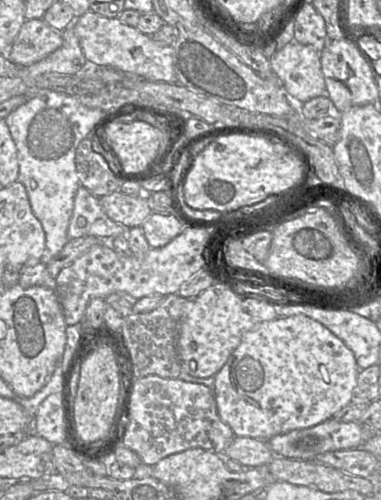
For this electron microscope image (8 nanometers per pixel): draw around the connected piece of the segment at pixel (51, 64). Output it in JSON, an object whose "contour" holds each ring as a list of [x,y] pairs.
{"contour":[[[73,25],[64,29],[61,34],[63,39],[61,47],[41,61],[28,66],[28,71],[32,75],[45,73],[76,75],[85,65],[87,60]]]}

